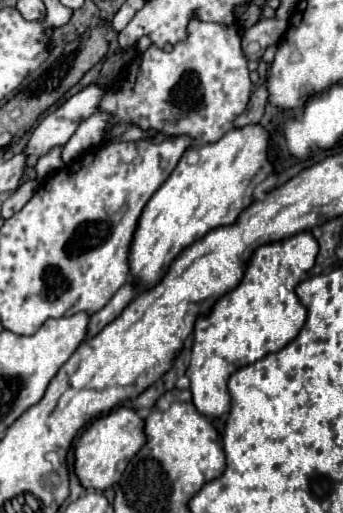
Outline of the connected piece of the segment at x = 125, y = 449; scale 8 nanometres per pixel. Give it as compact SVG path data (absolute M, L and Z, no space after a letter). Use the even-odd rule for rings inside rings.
M116 408L114 412L94 420L90 428L84 430L80 436L76 448L74 448L74 472L84 488L94 488L94 490L108 490L112 488L122 472L126 470L128 462L132 456L144 446L144 422L136 416L132 408Z

